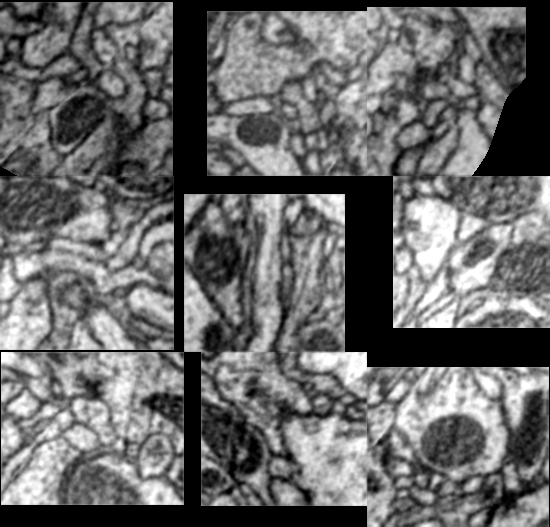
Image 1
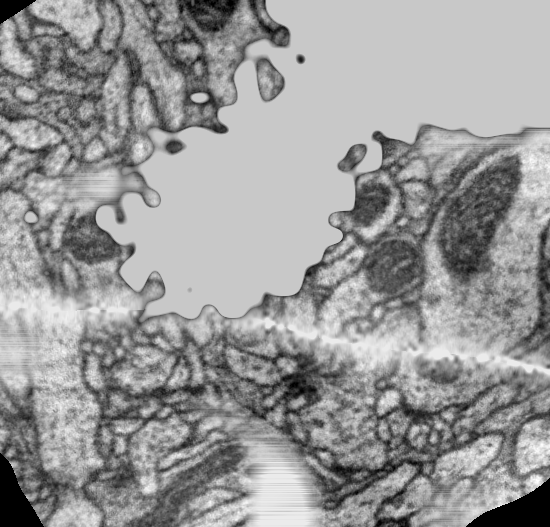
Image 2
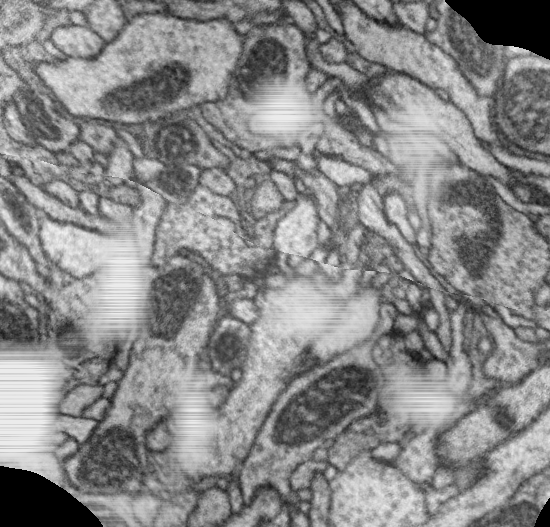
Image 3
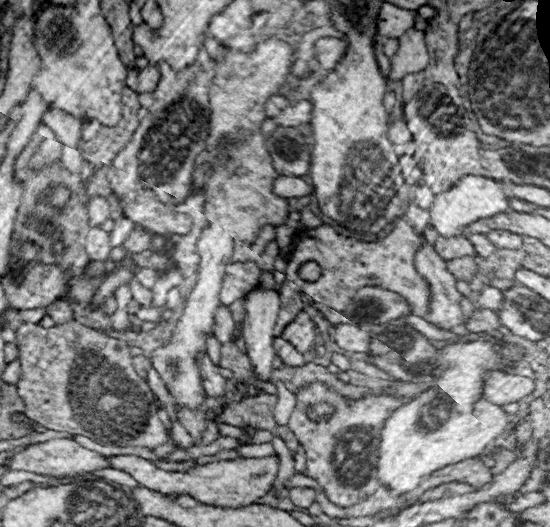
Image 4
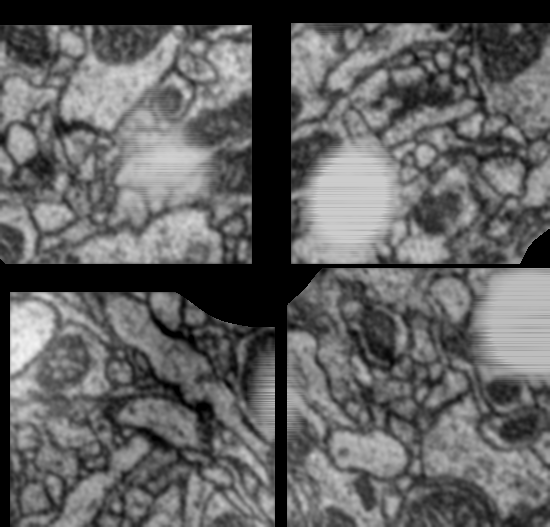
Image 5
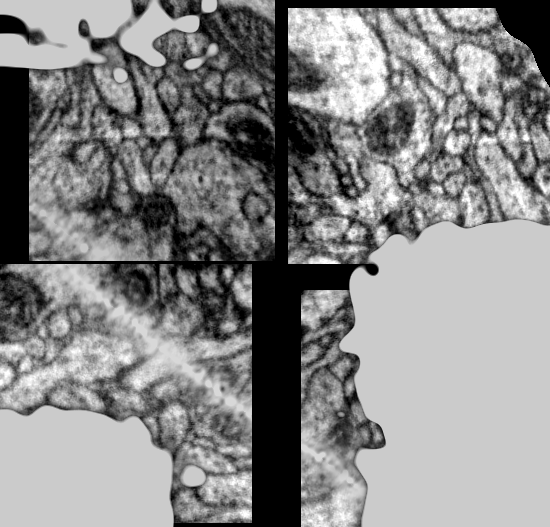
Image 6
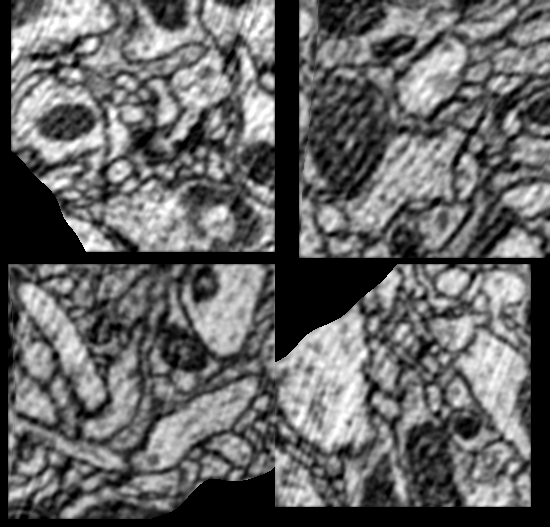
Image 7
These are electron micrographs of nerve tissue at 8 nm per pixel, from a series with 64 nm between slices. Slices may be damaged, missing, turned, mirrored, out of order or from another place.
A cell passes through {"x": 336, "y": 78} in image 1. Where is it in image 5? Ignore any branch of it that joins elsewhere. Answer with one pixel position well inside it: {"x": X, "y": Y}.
{"x": 417, "y": 115}

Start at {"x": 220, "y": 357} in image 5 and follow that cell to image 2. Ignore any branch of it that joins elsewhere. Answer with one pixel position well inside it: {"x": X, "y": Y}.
{"x": 415, "y": 523}

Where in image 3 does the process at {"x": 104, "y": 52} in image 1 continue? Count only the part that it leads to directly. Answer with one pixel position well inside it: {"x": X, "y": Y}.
{"x": 144, "y": 225}

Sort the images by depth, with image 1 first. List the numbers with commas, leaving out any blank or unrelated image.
1, 7, 5, 4, 3, 6, 2

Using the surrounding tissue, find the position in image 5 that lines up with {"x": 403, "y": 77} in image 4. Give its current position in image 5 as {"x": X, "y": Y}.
{"x": 36, "y": 86}

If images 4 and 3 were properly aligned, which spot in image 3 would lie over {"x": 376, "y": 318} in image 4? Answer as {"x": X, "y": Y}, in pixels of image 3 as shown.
{"x": 177, "y": 168}

